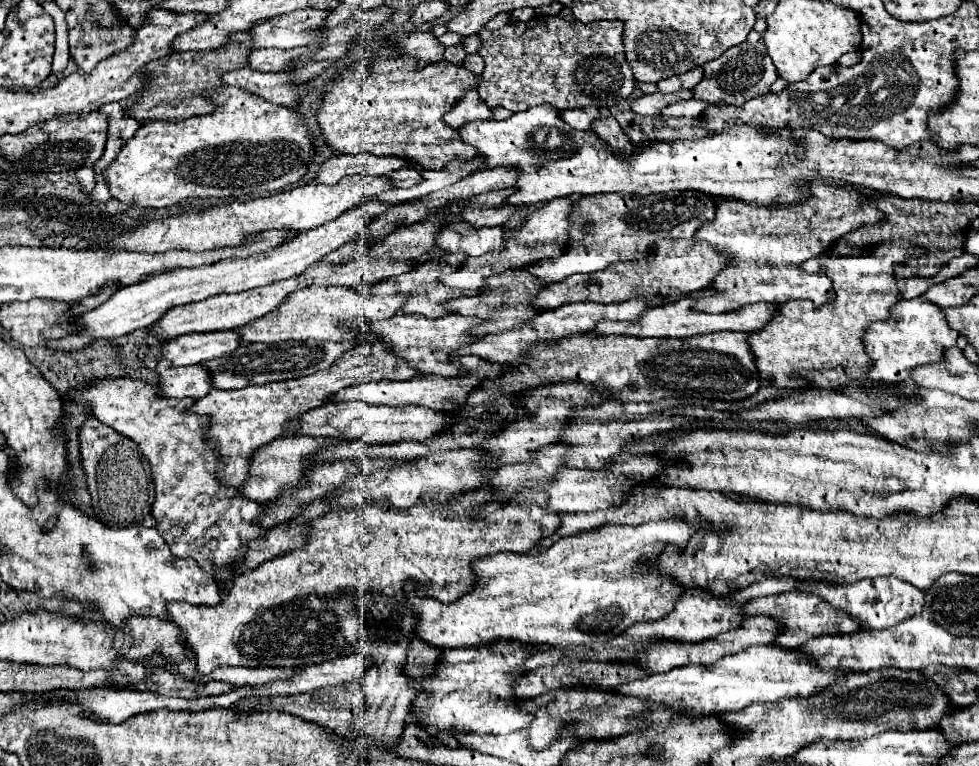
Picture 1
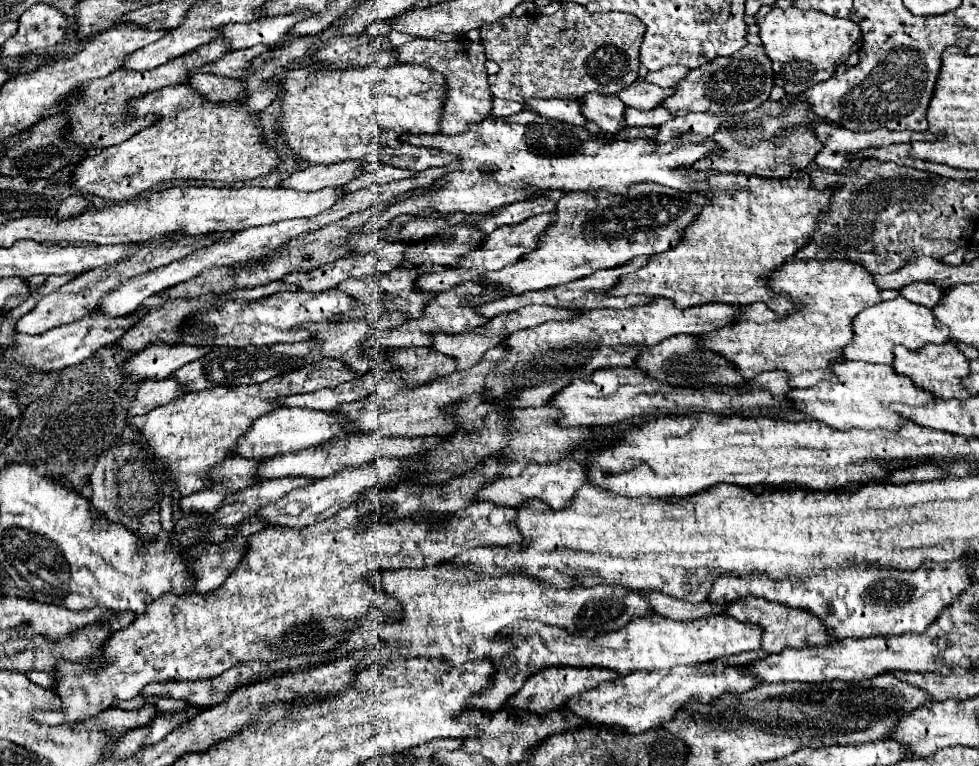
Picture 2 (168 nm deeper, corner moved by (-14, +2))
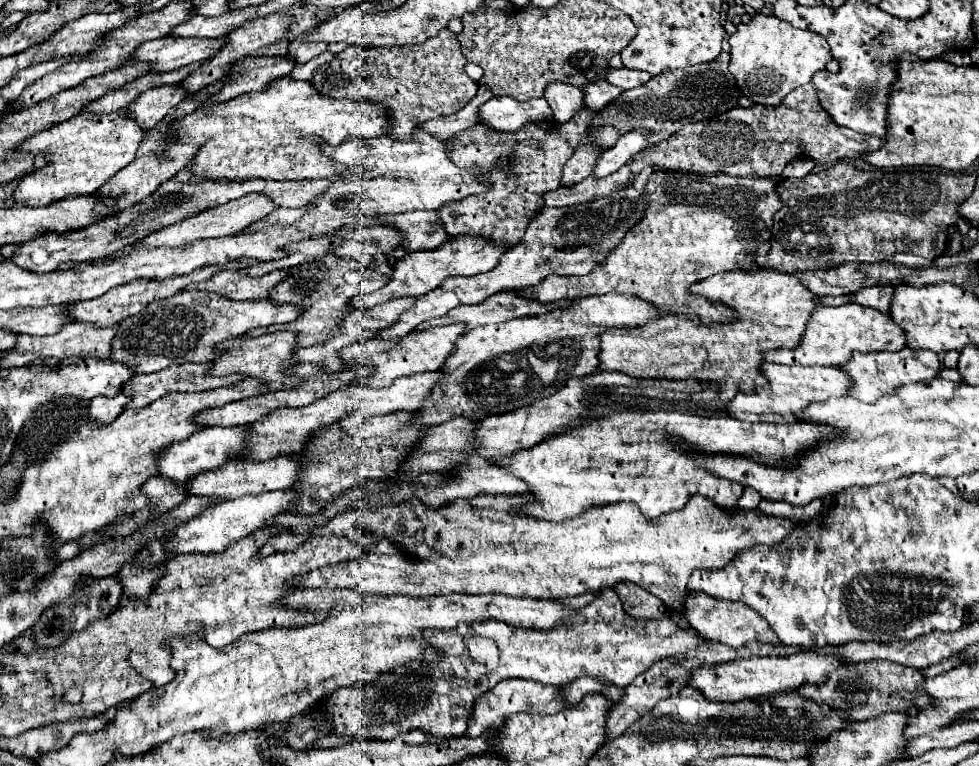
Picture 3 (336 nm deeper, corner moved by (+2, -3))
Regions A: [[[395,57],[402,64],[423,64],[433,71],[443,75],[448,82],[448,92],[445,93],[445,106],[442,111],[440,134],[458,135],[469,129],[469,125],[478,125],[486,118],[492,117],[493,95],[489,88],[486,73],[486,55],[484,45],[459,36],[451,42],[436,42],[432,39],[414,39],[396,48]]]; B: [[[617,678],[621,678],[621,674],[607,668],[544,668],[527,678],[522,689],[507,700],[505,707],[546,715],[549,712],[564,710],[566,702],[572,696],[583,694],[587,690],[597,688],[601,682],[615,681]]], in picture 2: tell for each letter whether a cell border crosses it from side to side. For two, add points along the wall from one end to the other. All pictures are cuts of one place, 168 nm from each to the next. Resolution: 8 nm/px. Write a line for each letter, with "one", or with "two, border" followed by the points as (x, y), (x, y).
A: one
B: one

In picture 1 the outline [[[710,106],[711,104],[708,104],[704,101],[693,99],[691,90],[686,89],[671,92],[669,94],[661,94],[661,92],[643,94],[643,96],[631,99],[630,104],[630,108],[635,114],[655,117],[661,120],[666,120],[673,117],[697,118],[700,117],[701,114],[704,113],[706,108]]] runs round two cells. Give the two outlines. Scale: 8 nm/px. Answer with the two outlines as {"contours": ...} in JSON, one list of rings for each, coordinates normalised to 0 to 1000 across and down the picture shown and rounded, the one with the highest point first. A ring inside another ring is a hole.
{"contours":[[[[701,116],[685,120],[683,123],[668,120],[645,129],[644,141],[649,149],[672,154],[673,144],[676,144],[676,140],[682,138],[682,136],[685,136],[686,133],[706,129],[708,129],[708,123],[706,121],[706,117]]],[[[710,129],[695,131],[695,133],[686,133],[682,138],[676,140],[676,144],[673,144],[672,154],[675,157],[687,153],[712,154],[725,138],[726,136]]]]}

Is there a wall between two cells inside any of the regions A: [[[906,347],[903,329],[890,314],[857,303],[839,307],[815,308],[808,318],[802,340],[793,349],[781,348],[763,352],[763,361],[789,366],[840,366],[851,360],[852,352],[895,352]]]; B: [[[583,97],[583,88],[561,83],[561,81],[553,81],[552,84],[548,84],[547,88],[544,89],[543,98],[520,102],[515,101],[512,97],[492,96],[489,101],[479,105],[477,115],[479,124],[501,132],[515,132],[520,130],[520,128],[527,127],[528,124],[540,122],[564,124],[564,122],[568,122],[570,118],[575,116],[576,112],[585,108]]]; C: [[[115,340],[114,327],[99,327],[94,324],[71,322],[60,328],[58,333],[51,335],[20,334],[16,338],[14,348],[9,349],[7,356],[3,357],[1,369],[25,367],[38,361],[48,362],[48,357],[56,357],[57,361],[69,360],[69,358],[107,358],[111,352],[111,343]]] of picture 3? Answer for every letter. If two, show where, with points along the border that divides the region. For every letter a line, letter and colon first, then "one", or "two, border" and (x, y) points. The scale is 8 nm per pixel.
A: one
B: two, border (543, 97), (551, 109), (553, 121)
C: one

